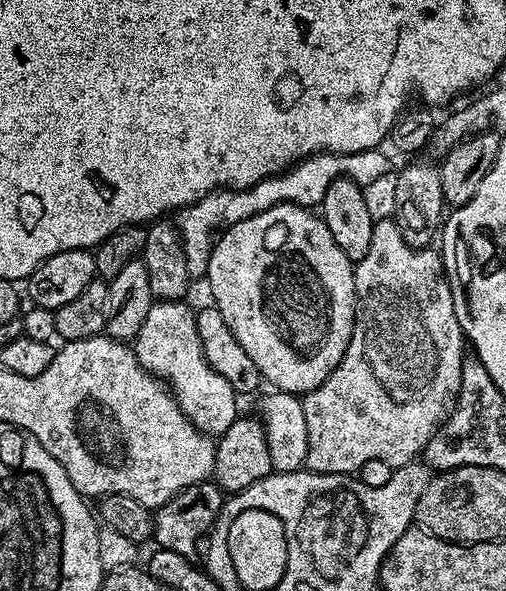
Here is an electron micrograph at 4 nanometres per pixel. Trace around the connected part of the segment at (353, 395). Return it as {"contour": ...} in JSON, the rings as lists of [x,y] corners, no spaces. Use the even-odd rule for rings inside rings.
{"contour":[[[378,219],[373,225],[371,234],[371,247],[367,255],[356,261],[353,269],[355,278],[355,294],[357,295],[357,313],[355,314],[355,326],[351,334],[351,342],[335,370],[327,377],[318,388],[304,393],[301,405],[303,414],[307,414],[307,434],[309,435],[309,449],[305,459],[305,468],[310,472],[322,472],[323,474],[355,474],[363,466],[363,462],[378,460],[387,462],[392,468],[402,468],[404,464],[414,463],[424,453],[427,442],[438,428],[441,427],[446,416],[451,411],[457,388],[461,384],[461,371],[467,359],[467,341],[465,334],[459,326],[459,318],[455,318],[455,302],[451,294],[451,286],[445,277],[445,264],[441,261],[440,251],[436,247],[412,248],[403,238],[396,219]]]}

